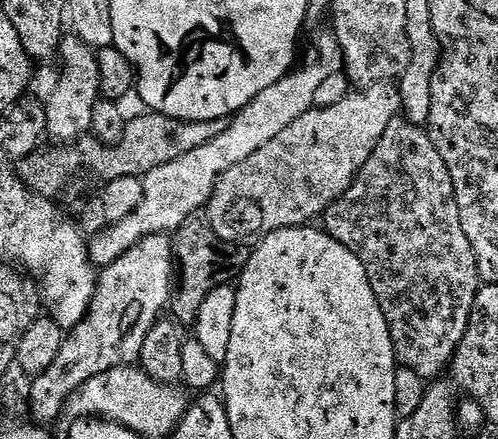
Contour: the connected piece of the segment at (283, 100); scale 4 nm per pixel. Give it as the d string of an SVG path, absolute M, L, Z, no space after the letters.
M336 39L321 40L318 42L317 48L318 52L310 54L309 65L306 68L299 69L300 67L298 67L296 70L290 71L289 75L284 76L278 84L263 90L263 94L259 94L242 112L238 112L236 116L232 117L231 123L225 127L223 134L206 139L203 146L192 147L182 152L179 158L170 160L168 164L159 164L149 174L146 174L143 178L145 197L142 204L138 206L137 211L126 217L125 220L106 227L106 232L101 232L94 240L92 237L88 241L89 258L94 265L98 269L105 269L128 251L133 244L137 244L144 239L145 236L157 233L176 233L177 229L186 223L190 217L197 214L200 208L202 211L208 205L217 185L217 180L224 172L231 170L237 164L242 164L247 158L251 158L260 148L267 146L267 142L271 142L271 138L279 138L279 134L283 134L283 130L287 130L287 126L291 126L291 122L295 122L295 118L307 114L310 108L314 107L316 100L313 99L316 98L317 91L324 86L325 80L331 79L336 74L337 68L339 72L343 64L340 55L338 55L339 49Z

